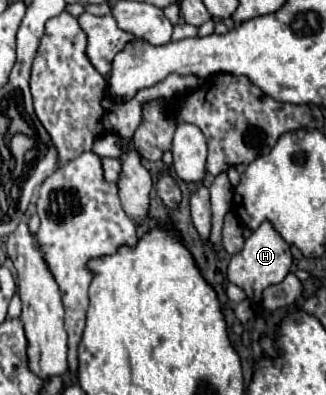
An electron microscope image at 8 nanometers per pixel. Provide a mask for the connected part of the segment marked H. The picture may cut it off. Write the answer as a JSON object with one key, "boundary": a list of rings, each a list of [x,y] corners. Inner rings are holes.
{"boundary":[[[262,223],[246,239],[244,249],[232,257],[232,261],[228,265],[228,281],[242,287],[250,299],[260,301],[262,291],[270,285],[280,283],[286,277],[286,273],[290,271],[290,265],[292,265],[292,255],[290,255],[288,243],[278,235],[278,231],[274,231],[274,227],[270,227],[270,223]]]}

